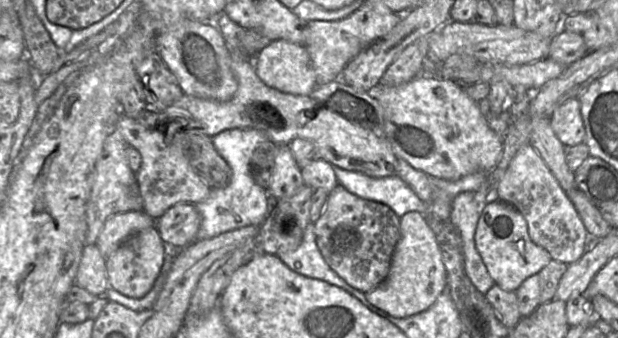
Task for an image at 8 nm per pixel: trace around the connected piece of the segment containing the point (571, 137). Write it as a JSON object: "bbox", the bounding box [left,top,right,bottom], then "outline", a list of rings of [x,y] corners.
{"bbox":[550,98,585,146],"outline":[[[578,98],[557,107],[550,118],[551,128],[564,146],[585,143],[585,128]]]}

